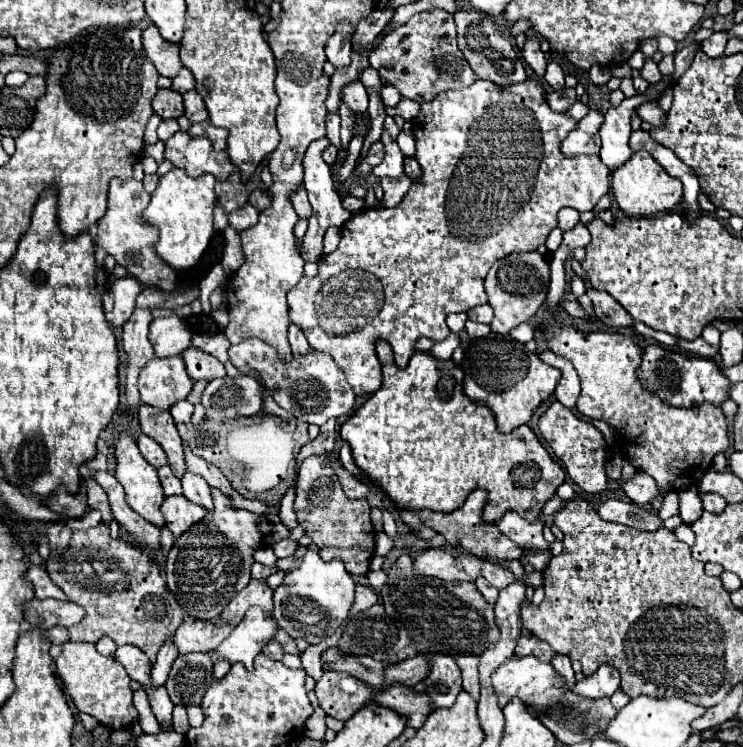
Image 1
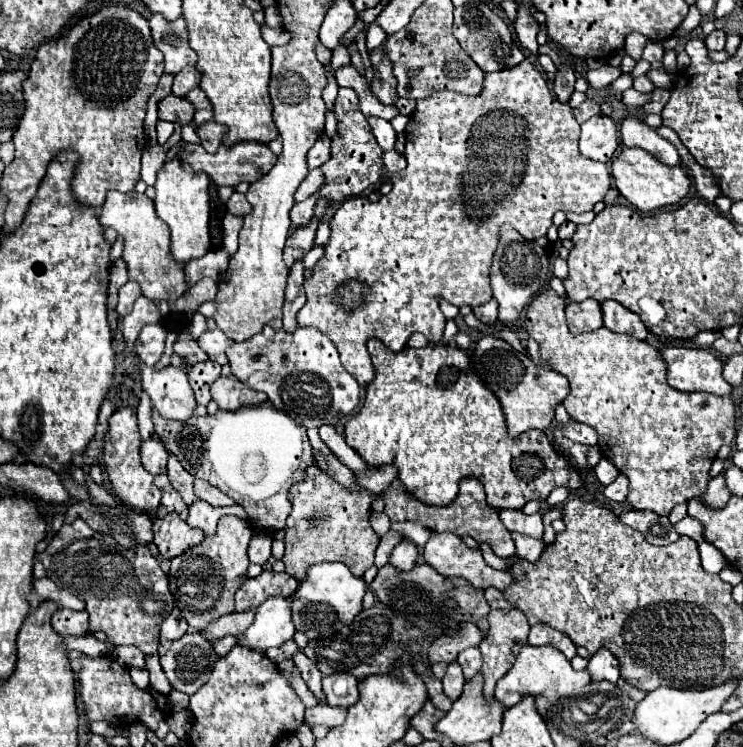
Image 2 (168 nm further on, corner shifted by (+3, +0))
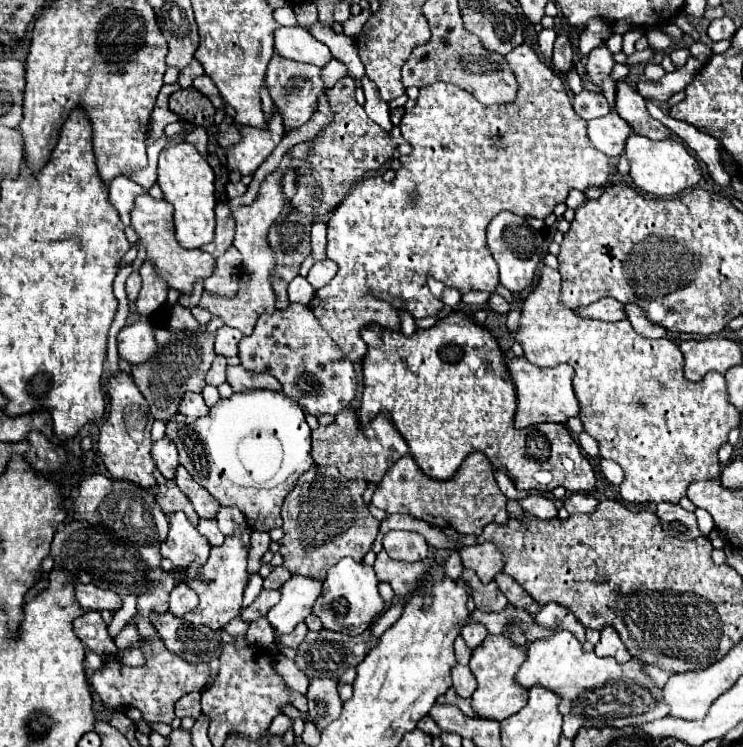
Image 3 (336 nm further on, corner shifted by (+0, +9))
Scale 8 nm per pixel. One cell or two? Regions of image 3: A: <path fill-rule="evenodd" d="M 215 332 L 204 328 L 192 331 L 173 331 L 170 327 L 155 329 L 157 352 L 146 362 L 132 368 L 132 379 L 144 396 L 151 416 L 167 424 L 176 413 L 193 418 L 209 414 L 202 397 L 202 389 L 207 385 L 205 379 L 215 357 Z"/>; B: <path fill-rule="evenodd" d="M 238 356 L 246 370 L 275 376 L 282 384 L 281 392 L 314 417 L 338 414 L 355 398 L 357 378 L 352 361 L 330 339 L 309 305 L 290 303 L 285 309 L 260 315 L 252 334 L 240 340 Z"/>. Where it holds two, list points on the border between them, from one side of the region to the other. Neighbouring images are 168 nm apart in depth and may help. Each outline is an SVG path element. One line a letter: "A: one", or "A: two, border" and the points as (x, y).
A: two, border (200, 393), (189, 391), (178, 404), (179, 412)
B: one

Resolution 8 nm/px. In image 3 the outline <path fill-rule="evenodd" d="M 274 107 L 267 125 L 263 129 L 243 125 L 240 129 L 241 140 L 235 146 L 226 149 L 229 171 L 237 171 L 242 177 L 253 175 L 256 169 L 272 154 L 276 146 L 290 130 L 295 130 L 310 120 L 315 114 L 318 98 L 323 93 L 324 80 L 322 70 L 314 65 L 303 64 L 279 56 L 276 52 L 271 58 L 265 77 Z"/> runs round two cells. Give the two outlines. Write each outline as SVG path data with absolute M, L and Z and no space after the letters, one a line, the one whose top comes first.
M276 52L270 60L265 82L267 83L268 91L270 91L271 99L274 99L274 106L278 107L282 116L286 133L306 124L312 114L315 114L318 98L323 93L324 87L320 68L286 59Z
M275 106L263 129L243 125L240 129L241 140L235 146L226 149L229 171L237 171L242 177L253 175L272 154L285 134L282 116Z

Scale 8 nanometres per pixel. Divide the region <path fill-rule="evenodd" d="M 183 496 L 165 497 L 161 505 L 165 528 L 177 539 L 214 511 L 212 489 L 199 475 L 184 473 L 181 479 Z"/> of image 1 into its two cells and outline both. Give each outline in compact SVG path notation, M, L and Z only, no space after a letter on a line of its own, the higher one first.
M187 472L182 476L181 484L185 500L191 501L191 504L199 505L199 508L204 508L207 514L213 513L212 489L202 477Z
M183 496L165 497L161 505L165 528L177 539L197 523L205 520L207 511L199 505L191 504Z

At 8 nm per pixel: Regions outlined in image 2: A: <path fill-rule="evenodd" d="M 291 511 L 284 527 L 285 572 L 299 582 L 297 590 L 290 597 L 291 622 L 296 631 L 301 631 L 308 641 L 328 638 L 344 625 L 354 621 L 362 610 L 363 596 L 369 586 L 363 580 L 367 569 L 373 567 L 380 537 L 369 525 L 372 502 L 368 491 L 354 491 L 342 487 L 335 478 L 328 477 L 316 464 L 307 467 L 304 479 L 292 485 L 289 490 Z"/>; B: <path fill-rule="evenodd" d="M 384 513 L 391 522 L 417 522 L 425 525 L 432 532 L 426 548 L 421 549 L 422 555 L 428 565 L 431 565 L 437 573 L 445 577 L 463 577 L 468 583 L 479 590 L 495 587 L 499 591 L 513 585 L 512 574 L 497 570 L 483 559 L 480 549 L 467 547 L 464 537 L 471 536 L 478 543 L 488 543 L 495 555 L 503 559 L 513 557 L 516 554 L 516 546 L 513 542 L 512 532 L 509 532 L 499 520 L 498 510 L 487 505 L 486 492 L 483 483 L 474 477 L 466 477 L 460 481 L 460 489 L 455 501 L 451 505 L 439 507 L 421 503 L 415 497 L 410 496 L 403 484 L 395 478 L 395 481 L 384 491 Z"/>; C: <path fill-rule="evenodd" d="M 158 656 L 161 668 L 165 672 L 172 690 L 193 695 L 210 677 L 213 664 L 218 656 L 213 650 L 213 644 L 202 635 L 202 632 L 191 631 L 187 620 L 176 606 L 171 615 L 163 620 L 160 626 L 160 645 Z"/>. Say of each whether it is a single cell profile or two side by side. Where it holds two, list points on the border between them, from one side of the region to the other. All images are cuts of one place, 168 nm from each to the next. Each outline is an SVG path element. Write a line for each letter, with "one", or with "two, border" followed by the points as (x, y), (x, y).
A: two, border (361, 578), (354, 576), (343, 563), (327, 560), (311, 564), (300, 582)
B: two, border (432, 532), (449, 531), (463, 538)
C: two, border (190, 631), (185, 632), (174, 640), (160, 640)

